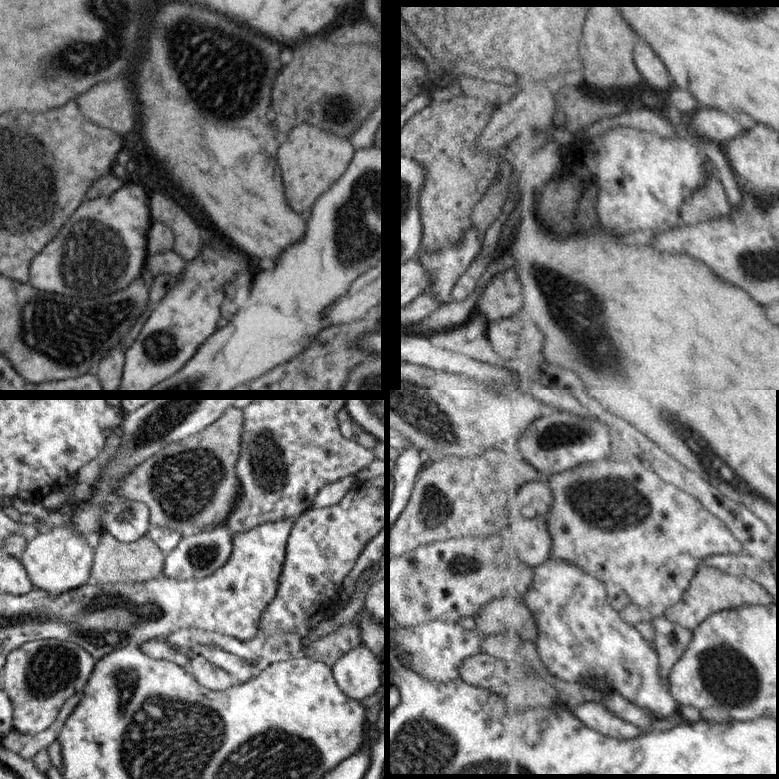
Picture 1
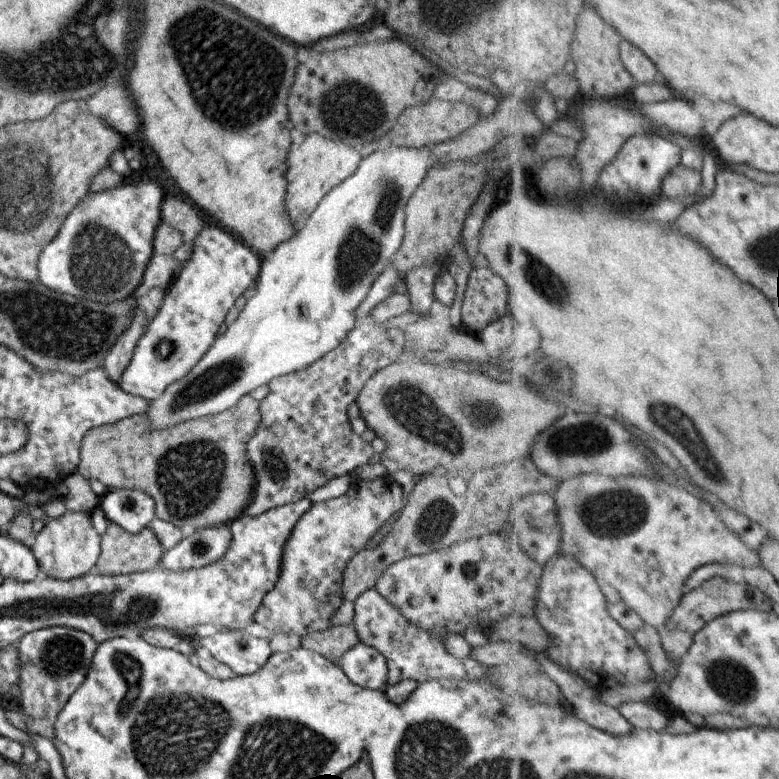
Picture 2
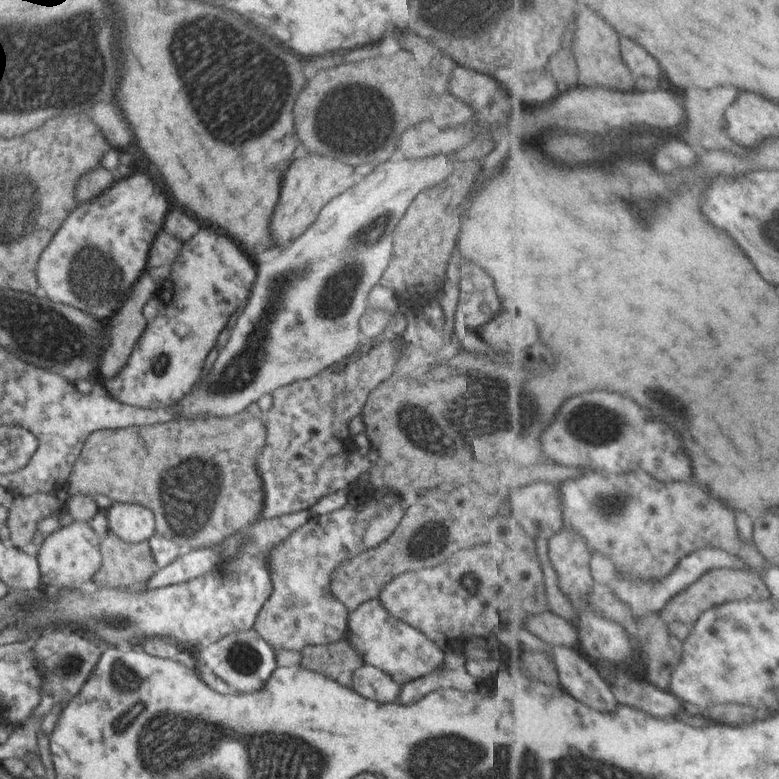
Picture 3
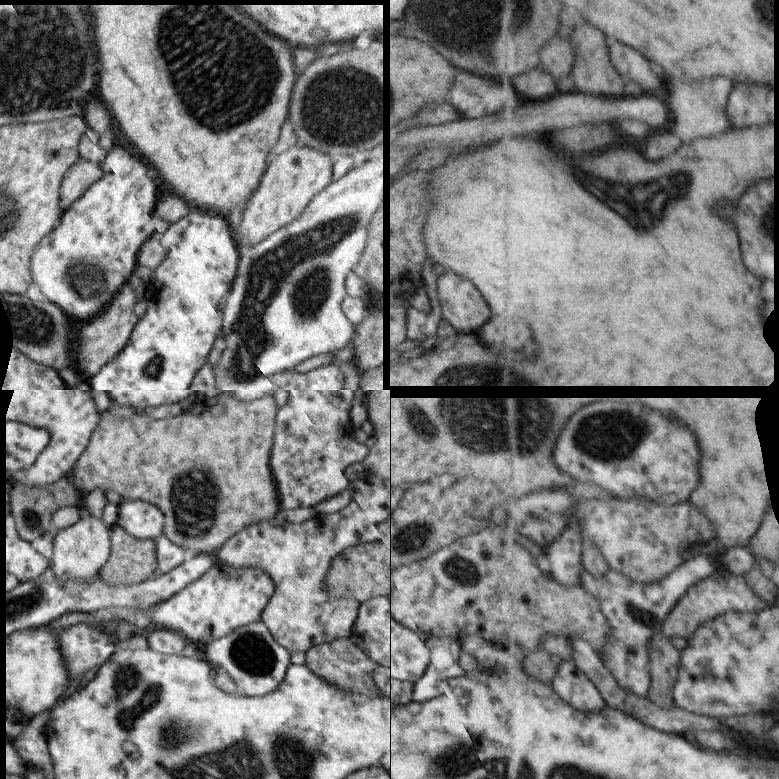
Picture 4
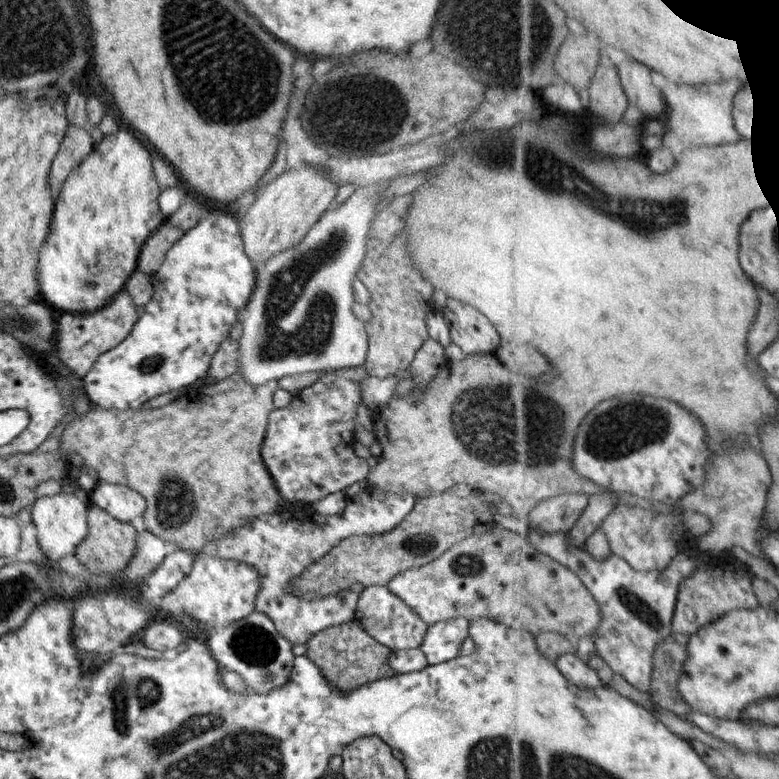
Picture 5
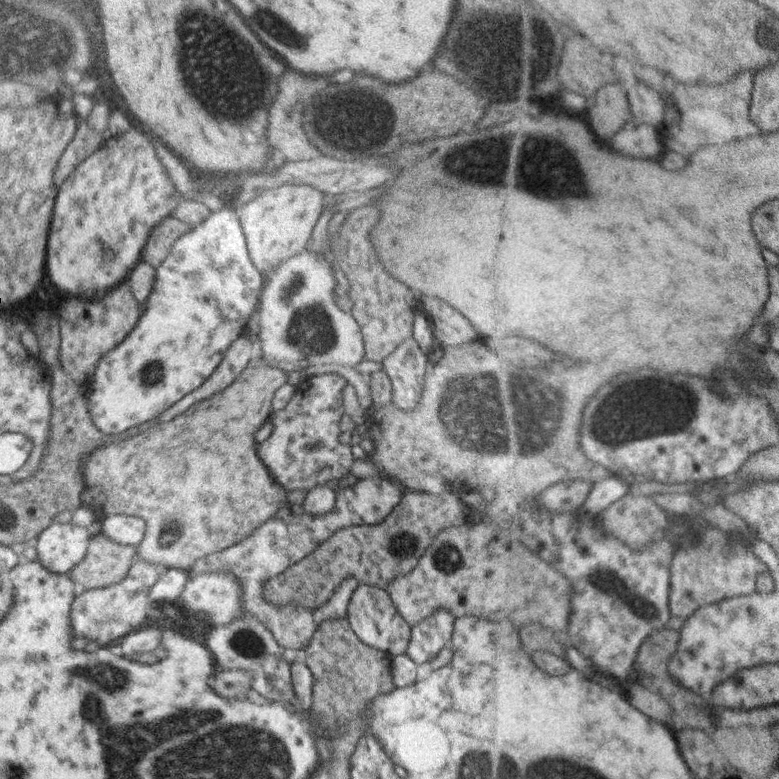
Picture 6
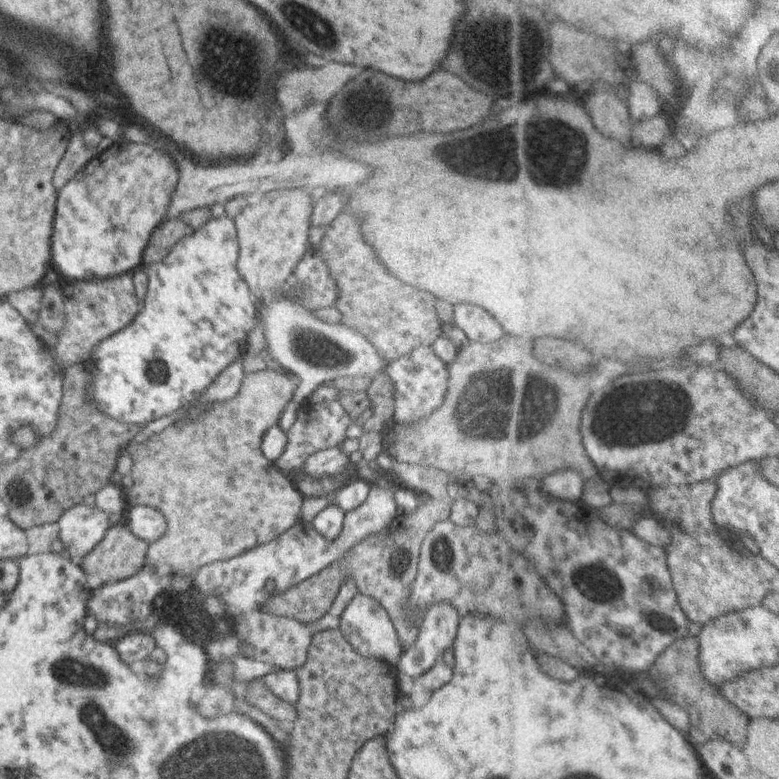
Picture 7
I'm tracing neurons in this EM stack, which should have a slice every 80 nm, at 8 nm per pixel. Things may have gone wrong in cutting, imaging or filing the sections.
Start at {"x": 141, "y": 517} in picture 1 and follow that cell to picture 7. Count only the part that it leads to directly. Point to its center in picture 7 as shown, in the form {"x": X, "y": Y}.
{"x": 146, "y": 523}

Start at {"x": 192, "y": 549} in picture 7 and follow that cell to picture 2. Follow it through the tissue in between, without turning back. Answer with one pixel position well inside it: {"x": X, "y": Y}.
{"x": 197, "y": 473}

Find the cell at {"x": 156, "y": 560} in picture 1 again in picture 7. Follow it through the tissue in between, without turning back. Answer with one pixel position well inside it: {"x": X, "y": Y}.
{"x": 119, "y": 555}

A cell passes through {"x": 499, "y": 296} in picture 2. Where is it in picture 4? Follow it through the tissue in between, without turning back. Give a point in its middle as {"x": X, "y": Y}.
{"x": 462, "y": 307}

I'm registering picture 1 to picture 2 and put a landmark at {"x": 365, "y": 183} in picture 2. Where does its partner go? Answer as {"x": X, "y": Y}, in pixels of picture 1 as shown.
{"x": 356, "y": 183}

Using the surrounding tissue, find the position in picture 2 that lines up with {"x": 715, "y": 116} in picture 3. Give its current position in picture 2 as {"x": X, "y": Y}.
{"x": 716, "y": 127}

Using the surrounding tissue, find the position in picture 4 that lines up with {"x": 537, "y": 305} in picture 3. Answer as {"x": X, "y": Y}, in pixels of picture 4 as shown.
{"x": 529, "y": 305}

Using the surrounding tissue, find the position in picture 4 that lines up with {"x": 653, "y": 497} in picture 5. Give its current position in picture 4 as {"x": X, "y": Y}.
{"x": 651, "y": 501}

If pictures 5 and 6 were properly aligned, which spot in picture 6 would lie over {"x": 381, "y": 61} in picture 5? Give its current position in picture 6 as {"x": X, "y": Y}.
{"x": 373, "y": 74}

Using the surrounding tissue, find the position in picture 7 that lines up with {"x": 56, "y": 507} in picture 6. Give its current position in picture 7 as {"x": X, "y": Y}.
{"x": 76, "y": 491}

